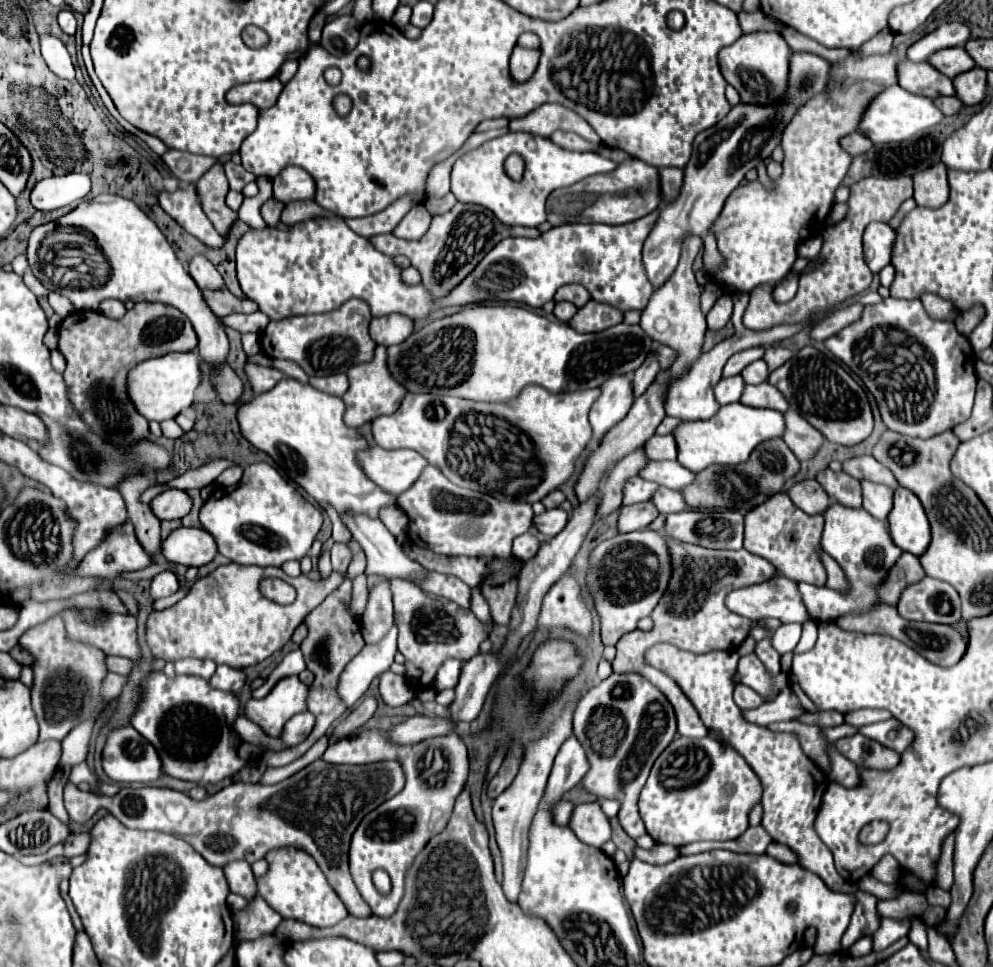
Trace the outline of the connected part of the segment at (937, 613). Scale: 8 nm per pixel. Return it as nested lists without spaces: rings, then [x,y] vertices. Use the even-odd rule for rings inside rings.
[[[924,577],[920,583],[906,587],[898,613],[910,621],[928,621],[954,625],[960,617],[960,595],[946,581]]]

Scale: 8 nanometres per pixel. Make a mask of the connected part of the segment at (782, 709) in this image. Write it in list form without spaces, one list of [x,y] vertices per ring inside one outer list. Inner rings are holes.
[[[786,687],[784,691],[778,693],[778,697],[774,701],[764,703],[762,707],[758,707],[754,711],[742,711],[742,715],[746,715],[746,719],[750,719],[750,723],[768,725],[768,723],[774,723],[774,721],[798,719],[804,711],[806,709],[802,707],[796,693],[790,687]]]

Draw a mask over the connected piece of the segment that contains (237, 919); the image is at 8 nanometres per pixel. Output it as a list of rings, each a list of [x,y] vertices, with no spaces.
[[[260,895],[248,901],[248,905],[240,911],[232,913],[234,919],[234,931],[240,941],[244,939],[260,939],[264,935],[272,935],[282,921],[282,915],[278,915]]]

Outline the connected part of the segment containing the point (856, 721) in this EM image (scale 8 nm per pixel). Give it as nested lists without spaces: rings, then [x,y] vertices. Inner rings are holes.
[[[858,709],[858,711],[852,711],[846,715],[846,723],[854,725],[854,727],[862,727],[862,725],[878,723],[878,721],[886,721],[884,709]]]

